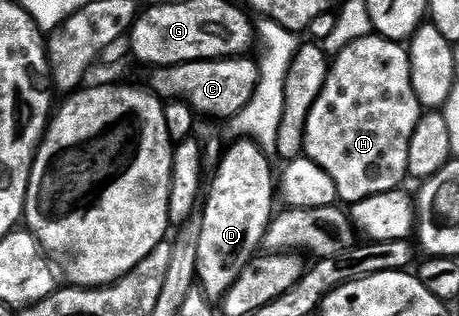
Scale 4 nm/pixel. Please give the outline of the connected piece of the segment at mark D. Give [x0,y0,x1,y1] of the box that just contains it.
[196,141,276,300]

